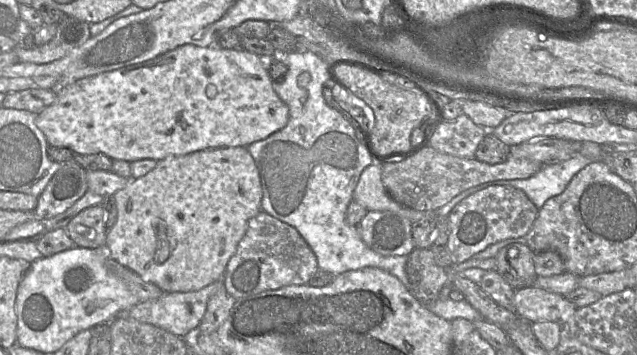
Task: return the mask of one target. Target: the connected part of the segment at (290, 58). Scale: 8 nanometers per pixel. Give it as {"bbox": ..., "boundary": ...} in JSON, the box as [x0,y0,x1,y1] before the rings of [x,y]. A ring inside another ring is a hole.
{"bbox":[247,51,411,291],"boundary":[[[311,51],[292,52],[281,55],[281,60],[288,67],[282,82],[273,81],[273,88],[279,98],[289,108],[289,121],[280,131],[266,139],[247,146],[258,168],[261,187],[261,211],[294,227],[314,252],[320,271],[339,275],[346,271],[365,267],[382,269],[392,275],[411,291],[406,273],[407,256],[383,256],[371,250],[361,239],[356,226],[346,222],[346,211],[353,200],[353,192],[365,168],[374,163],[373,159],[356,136],[352,125],[336,110],[330,108],[323,97],[323,86],[328,78],[328,66],[324,60]],[[308,72],[310,83],[300,88],[298,76]]]}

